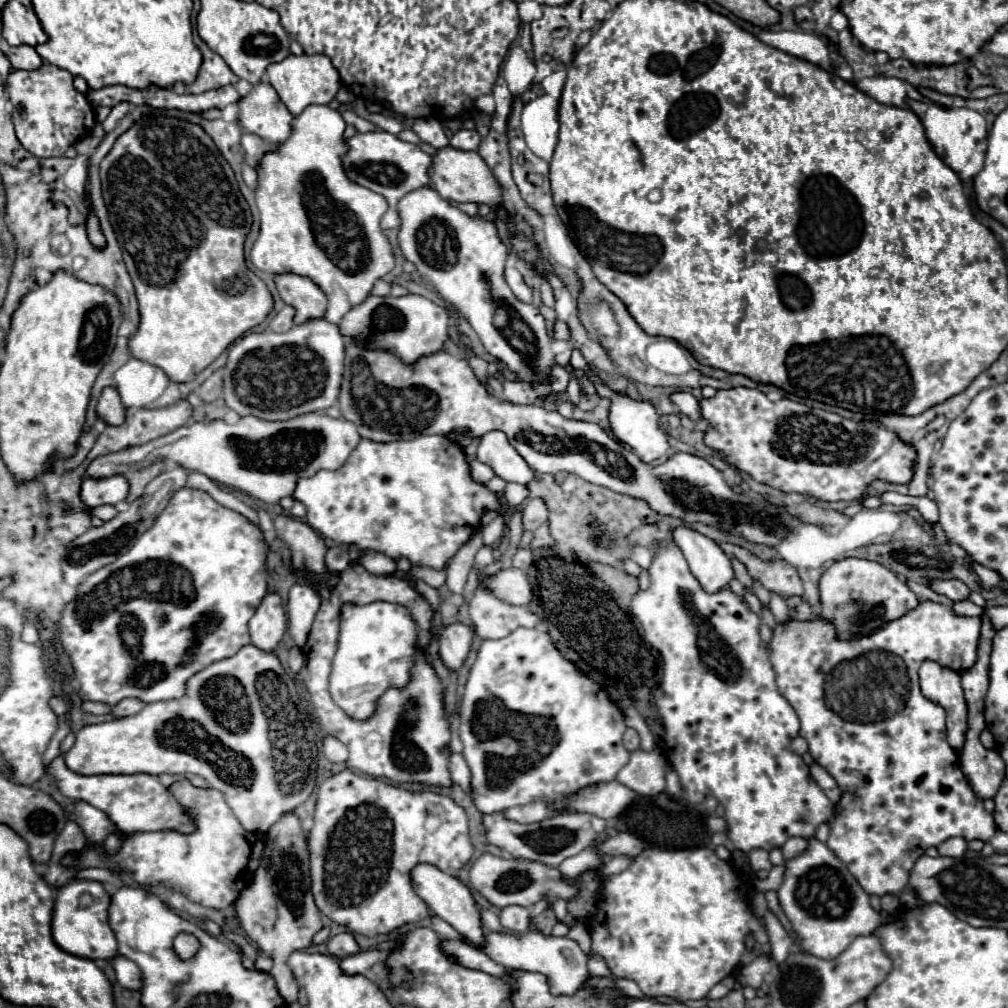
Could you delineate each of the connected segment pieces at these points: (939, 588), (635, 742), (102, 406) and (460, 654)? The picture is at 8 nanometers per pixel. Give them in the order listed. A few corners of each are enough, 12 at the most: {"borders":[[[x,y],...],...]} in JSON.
{"borders":[[[929,580],[929,588],[955,602],[971,592],[961,580]],[[627,728],[623,744],[629,752],[639,748],[637,730]],[[105,388],[97,416],[111,426],[123,424],[125,408],[115,388]],[[455,622],[441,630],[441,660],[463,666],[473,628]]]}

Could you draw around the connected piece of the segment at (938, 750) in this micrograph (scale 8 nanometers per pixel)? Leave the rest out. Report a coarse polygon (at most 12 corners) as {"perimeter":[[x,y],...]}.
{"perimeter":[[921,602],[867,636],[775,624],[779,692],[841,788],[827,846],[899,894],[995,822],[921,698],[979,616]]}

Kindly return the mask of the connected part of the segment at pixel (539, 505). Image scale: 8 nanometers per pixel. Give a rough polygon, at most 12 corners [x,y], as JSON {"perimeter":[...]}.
{"perimeter":[[533,498],[523,510],[525,530],[537,530],[547,522],[543,498]]}

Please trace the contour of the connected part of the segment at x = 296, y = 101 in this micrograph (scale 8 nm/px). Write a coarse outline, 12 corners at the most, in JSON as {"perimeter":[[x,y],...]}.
{"perimeter":[[289,54],[265,74],[291,114],[329,104],[341,82],[325,54]]}

